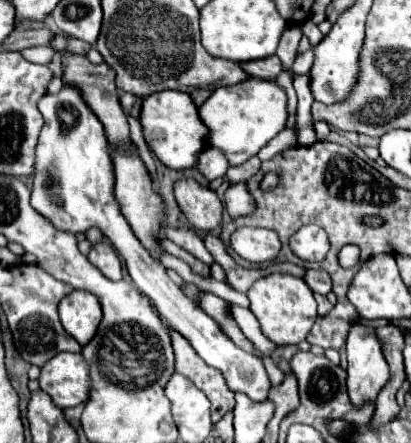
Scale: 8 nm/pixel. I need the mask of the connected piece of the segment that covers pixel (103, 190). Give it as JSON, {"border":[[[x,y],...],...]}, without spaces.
{"border":[[[68,84],[62,86],[58,94],[46,94],[38,102],[38,108],[44,116],[44,128],[40,132],[40,142],[36,148],[36,176],[32,186],[32,206],[52,220],[58,230],[72,234],[86,232],[92,226],[98,226],[102,234],[114,244],[120,256],[126,260],[126,270],[132,276],[138,290],[150,298],[162,320],[178,330],[190,340],[198,356],[208,364],[218,368],[232,392],[244,392],[254,402],[264,402],[268,398],[270,380],[260,358],[252,356],[246,350],[240,350],[210,318],[198,302],[186,296],[168,276],[162,264],[158,264],[148,250],[138,242],[130,230],[126,218],[122,218],[120,206],[114,200],[114,168],[108,154],[108,138],[98,116],[88,108],[82,92]]]}

